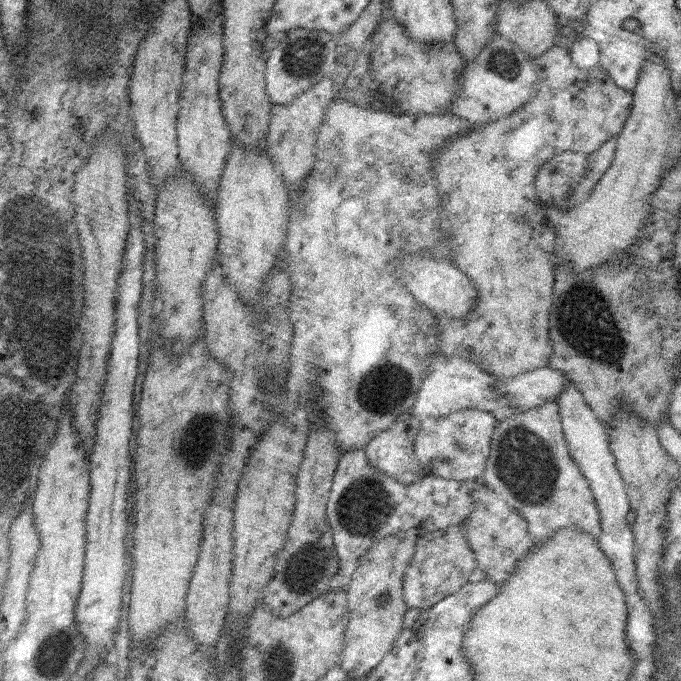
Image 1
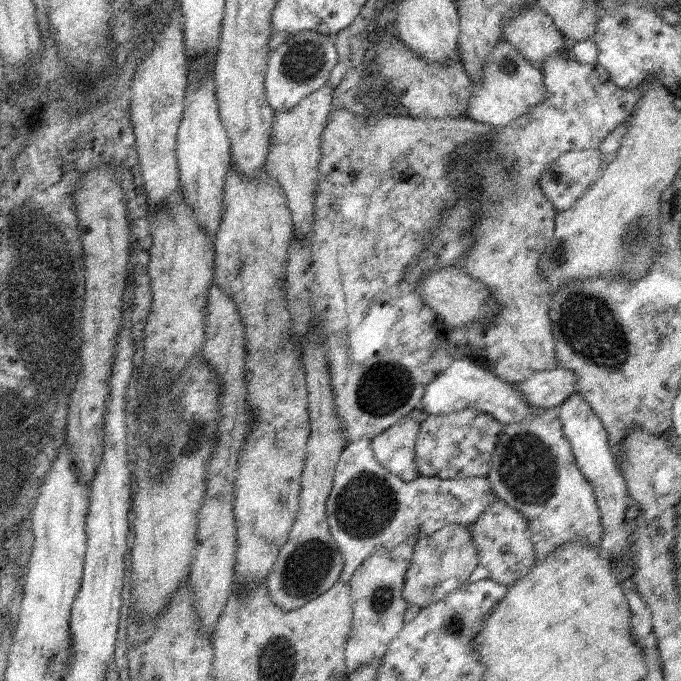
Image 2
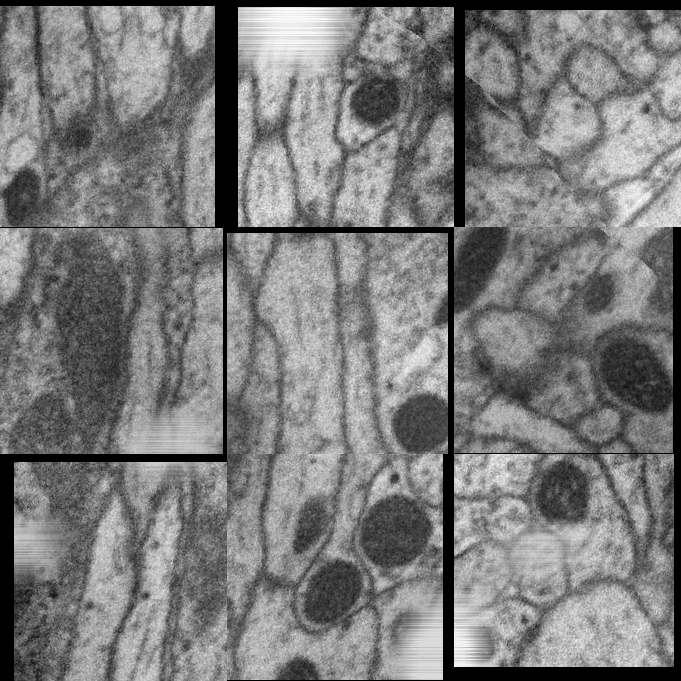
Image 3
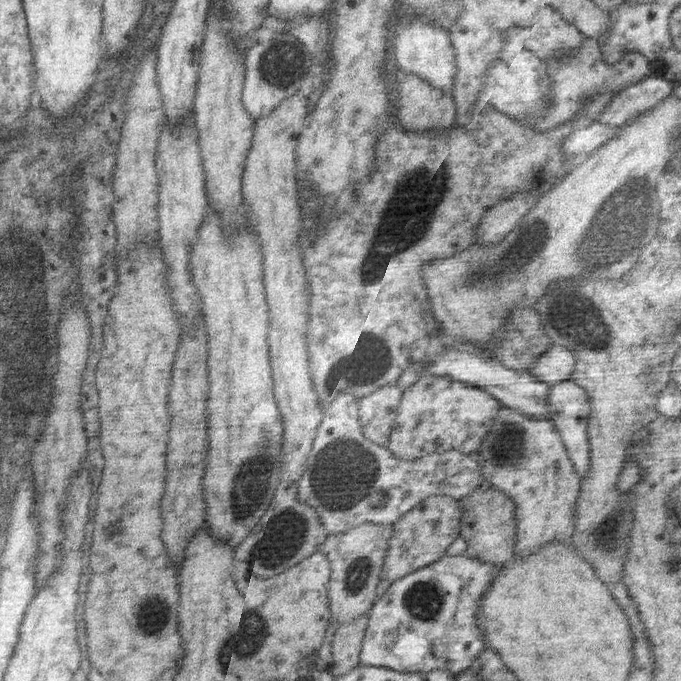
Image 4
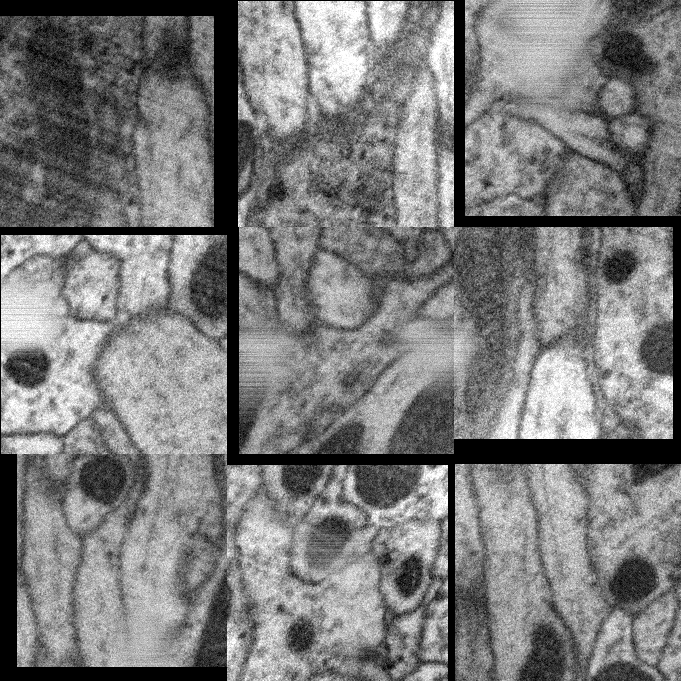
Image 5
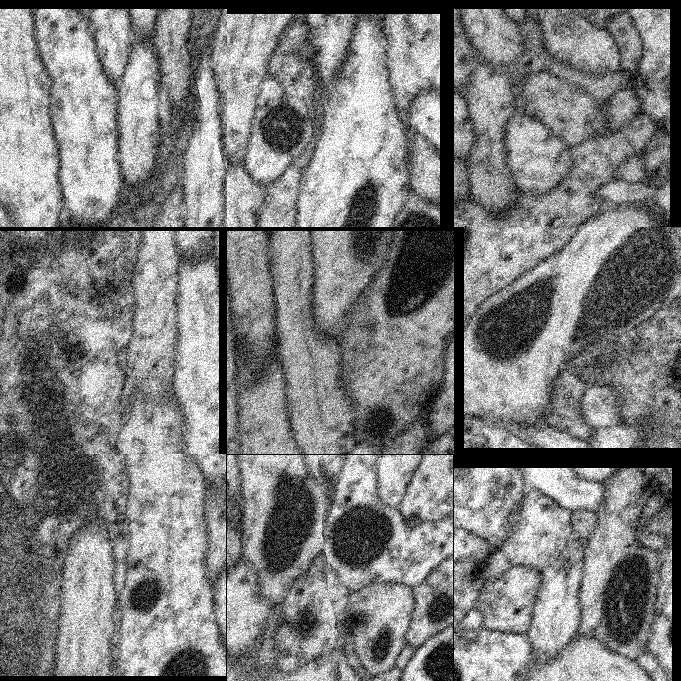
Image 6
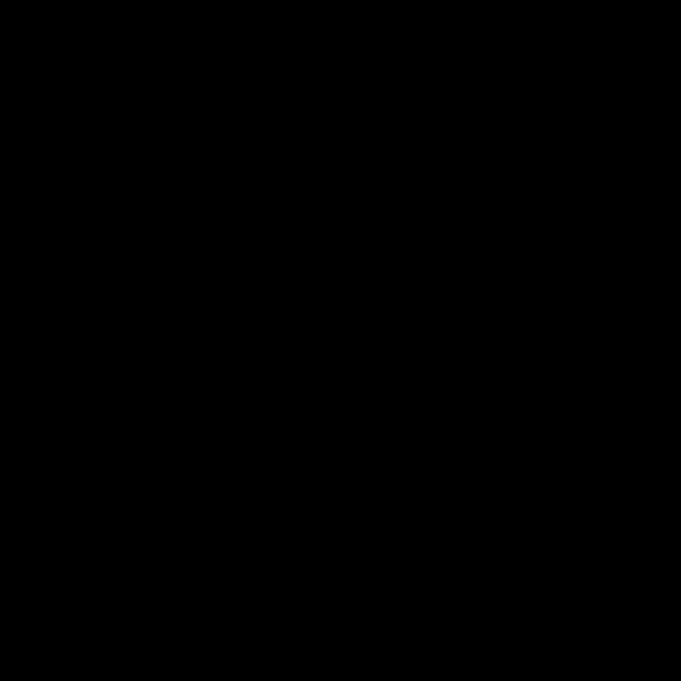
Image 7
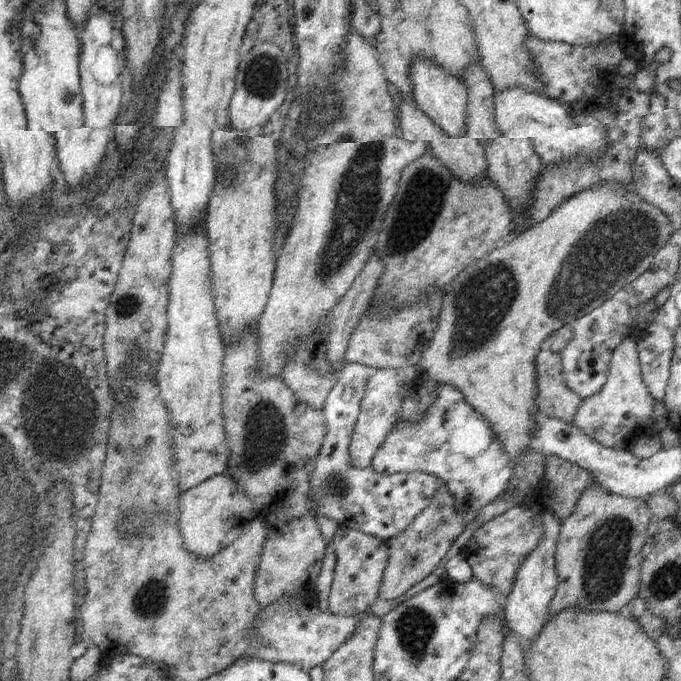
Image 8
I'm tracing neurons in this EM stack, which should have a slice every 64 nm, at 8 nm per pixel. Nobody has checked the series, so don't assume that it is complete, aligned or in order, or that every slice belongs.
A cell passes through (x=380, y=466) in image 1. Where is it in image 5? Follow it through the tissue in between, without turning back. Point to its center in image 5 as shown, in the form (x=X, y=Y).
(x=653, y=628)

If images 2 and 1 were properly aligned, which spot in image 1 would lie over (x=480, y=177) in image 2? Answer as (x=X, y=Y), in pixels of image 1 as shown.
(x=480, y=177)

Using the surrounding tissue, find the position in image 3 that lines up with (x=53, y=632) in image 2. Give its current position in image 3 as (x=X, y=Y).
(x=101, y=653)

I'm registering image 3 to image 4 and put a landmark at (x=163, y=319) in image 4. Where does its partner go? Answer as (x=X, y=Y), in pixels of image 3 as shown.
(x=234, y=356)

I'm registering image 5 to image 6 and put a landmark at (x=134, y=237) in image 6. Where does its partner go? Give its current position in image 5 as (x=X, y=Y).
(x=395, y=145)

